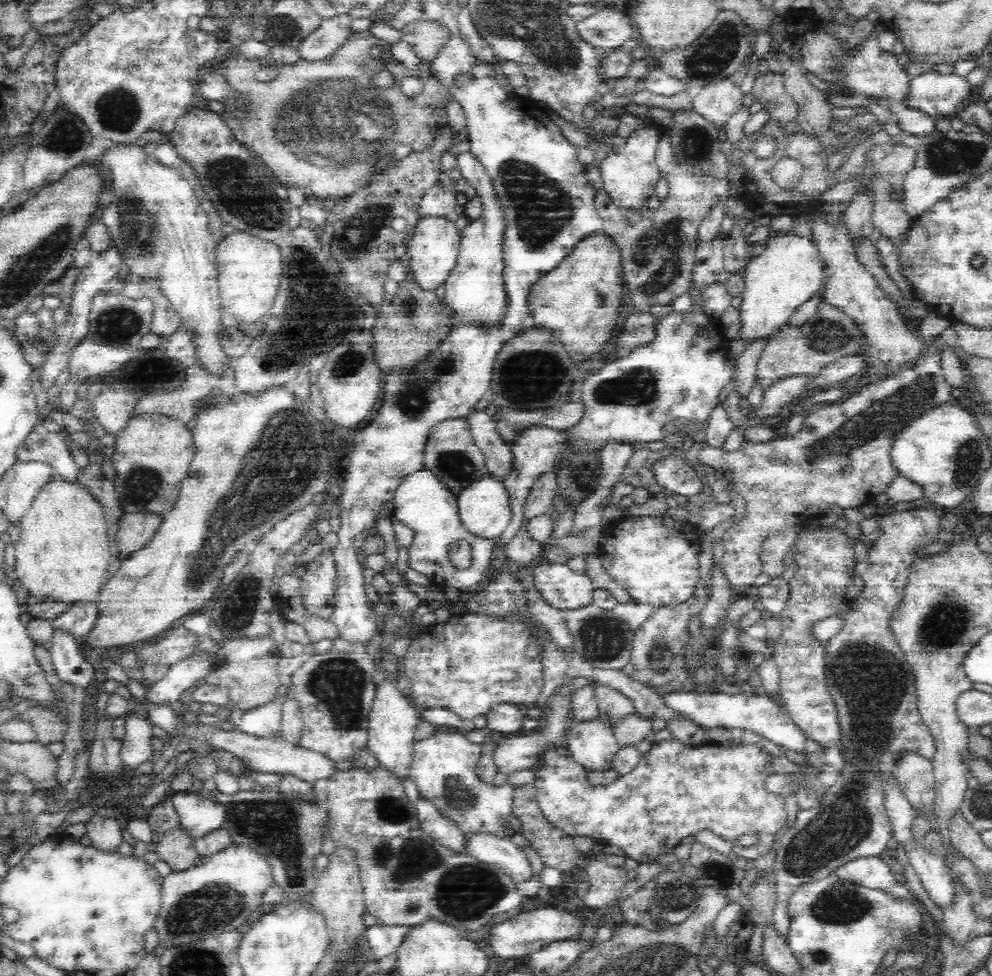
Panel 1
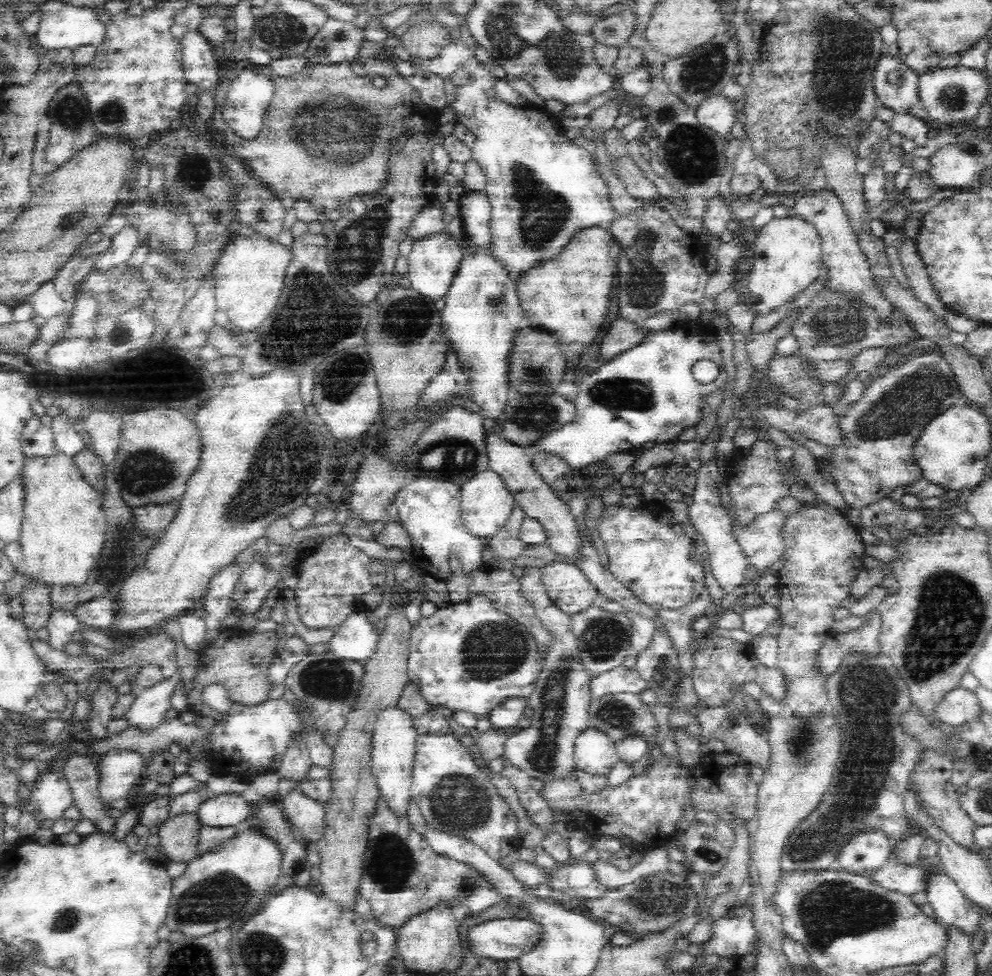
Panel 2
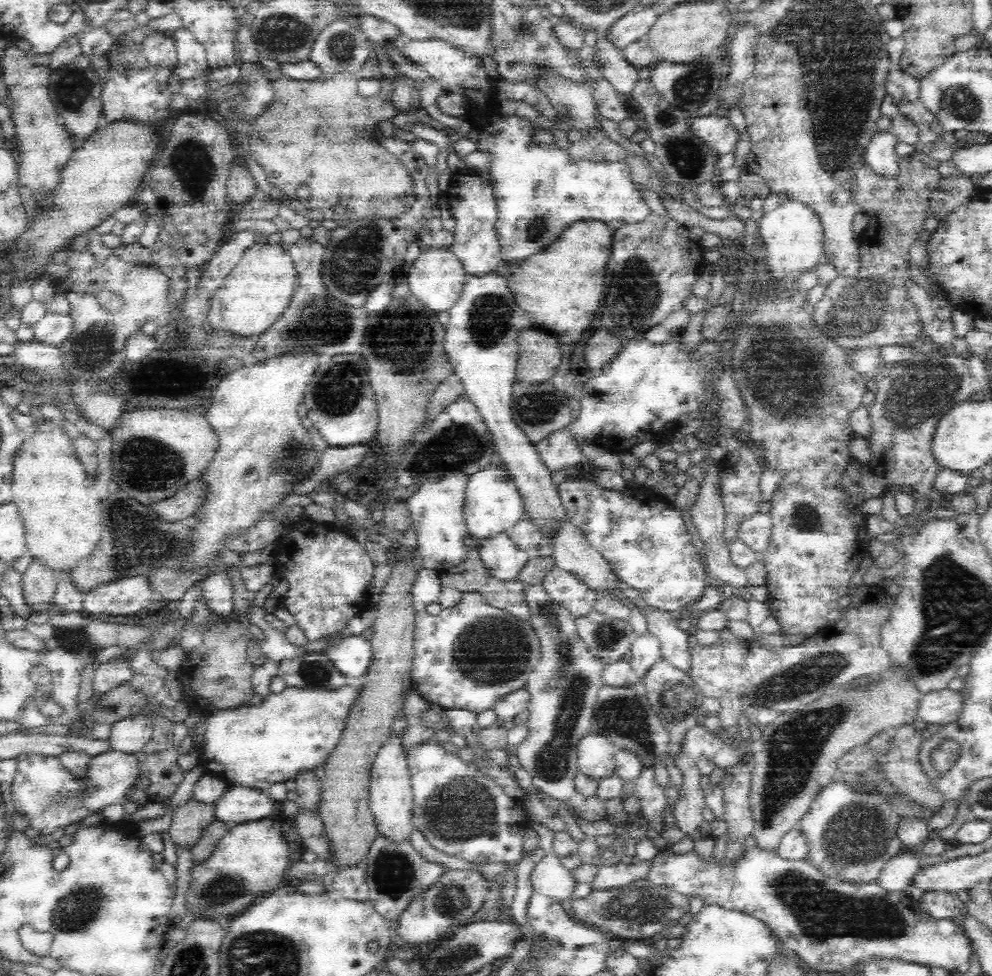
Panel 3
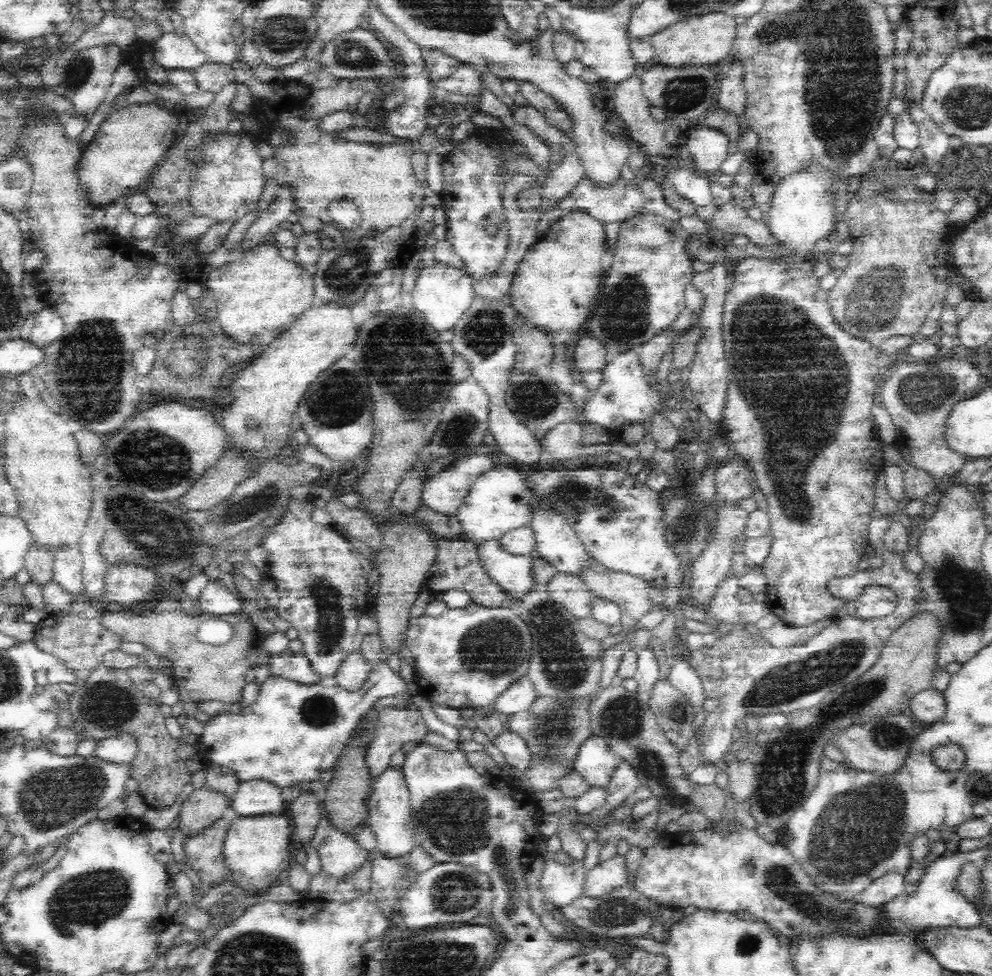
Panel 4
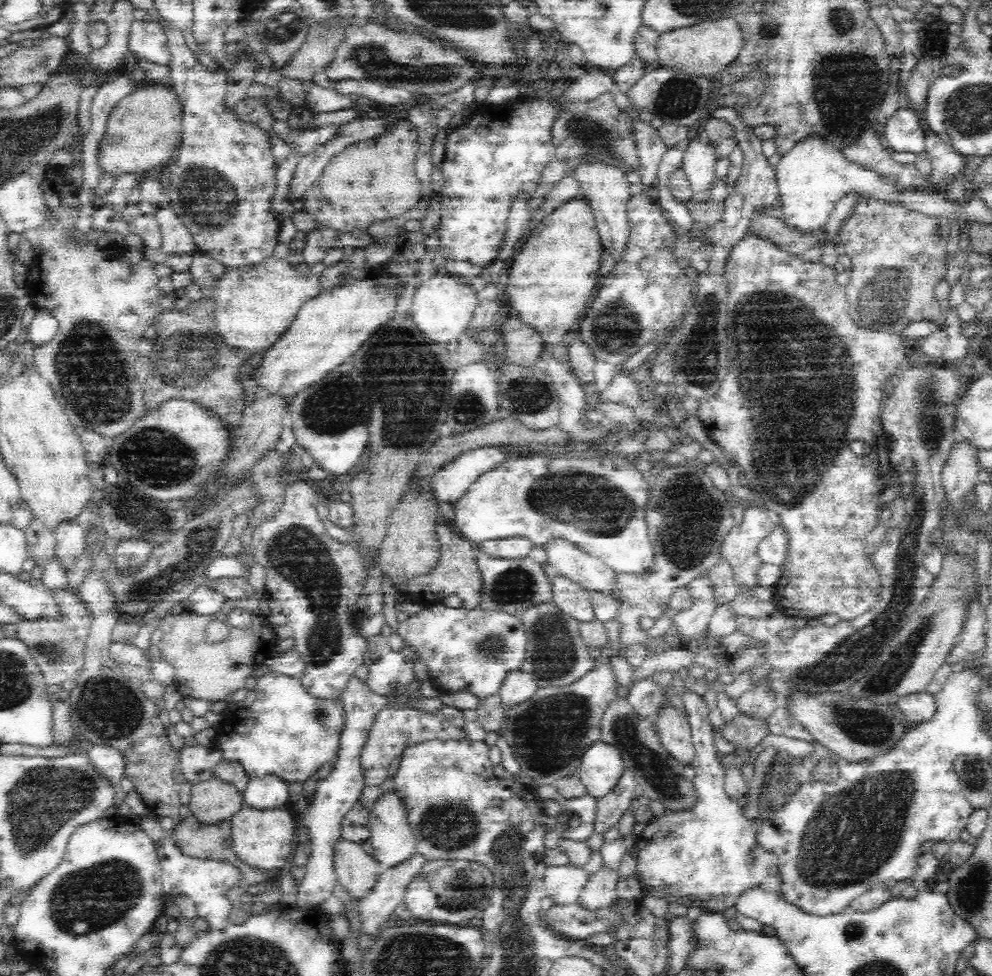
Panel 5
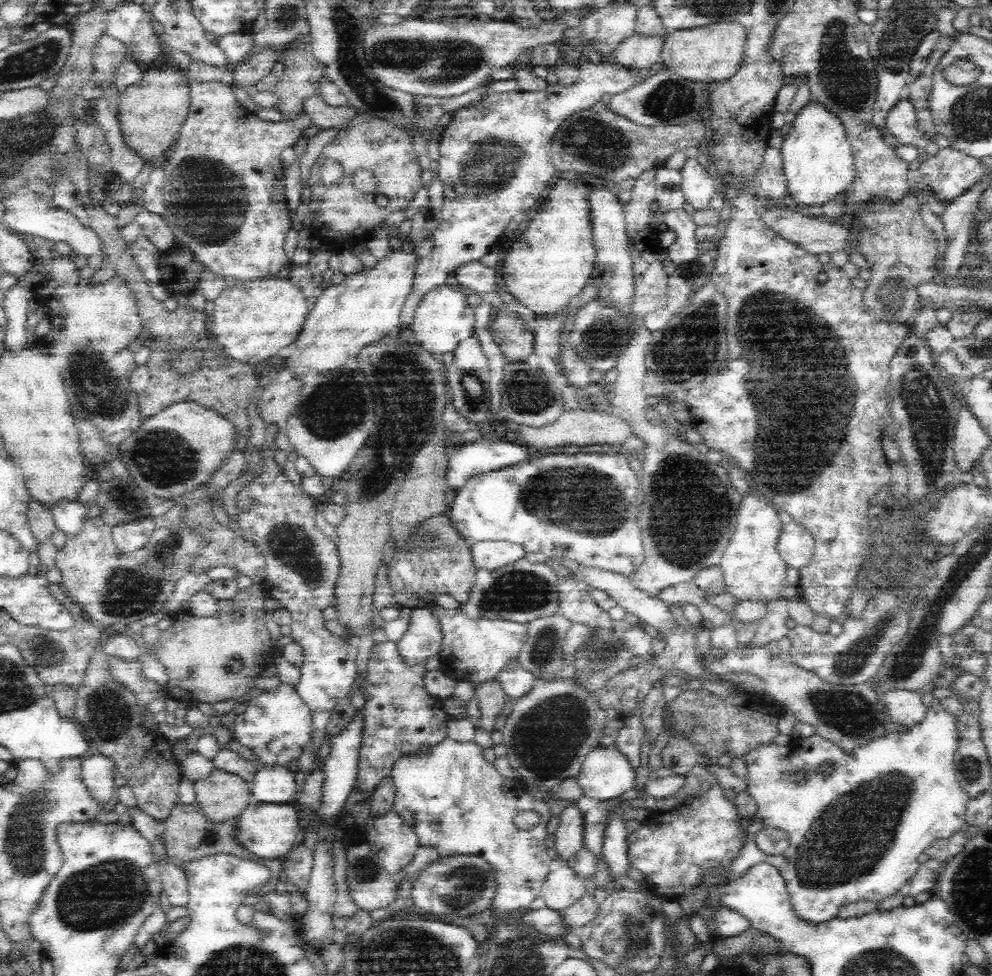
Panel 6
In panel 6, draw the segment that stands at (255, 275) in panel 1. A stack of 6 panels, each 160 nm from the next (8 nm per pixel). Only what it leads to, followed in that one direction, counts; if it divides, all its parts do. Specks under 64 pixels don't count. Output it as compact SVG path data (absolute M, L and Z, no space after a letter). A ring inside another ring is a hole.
M270 276L245 283L228 282L213 308L216 342L228 358L255 366L278 356L295 341L311 308L300 289L288 278Z

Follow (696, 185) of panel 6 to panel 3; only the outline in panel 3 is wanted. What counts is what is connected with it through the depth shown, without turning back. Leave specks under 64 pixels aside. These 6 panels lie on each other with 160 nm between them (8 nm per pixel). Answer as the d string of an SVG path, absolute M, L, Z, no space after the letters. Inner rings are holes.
M712 112L692 117L691 130L702 142L706 142L718 156L728 154L739 144L739 133L728 115Z

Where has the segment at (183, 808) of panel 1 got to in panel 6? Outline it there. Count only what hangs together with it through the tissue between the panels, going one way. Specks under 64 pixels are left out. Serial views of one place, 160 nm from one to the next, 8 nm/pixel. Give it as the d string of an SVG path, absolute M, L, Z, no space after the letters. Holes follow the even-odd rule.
M280 765L260 767L256 771L250 782L253 801L294 804L298 790L295 772Z

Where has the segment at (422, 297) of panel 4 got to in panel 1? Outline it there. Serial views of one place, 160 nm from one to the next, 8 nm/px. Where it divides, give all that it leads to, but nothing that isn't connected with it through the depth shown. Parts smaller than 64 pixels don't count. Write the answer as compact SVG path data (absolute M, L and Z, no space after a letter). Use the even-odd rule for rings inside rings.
M420 215L408 238L409 266L418 285L426 290L435 290L444 285L450 272L456 267L461 247L461 232L454 225L454 217Z

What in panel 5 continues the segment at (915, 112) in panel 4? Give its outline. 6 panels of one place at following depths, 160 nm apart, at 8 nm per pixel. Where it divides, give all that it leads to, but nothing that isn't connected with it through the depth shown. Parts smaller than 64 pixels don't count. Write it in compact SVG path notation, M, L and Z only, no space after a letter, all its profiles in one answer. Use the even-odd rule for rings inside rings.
M932 130L925 134L925 151L932 167L928 186L936 189L961 176L966 166L964 158L954 150L950 142L942 142L940 136Z

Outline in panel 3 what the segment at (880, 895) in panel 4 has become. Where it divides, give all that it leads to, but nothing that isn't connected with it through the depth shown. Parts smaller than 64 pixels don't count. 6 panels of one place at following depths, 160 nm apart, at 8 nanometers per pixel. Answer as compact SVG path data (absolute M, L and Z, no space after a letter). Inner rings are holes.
M904 848L886 862L876 882L889 891L904 891L918 872L920 856L918 850Z

